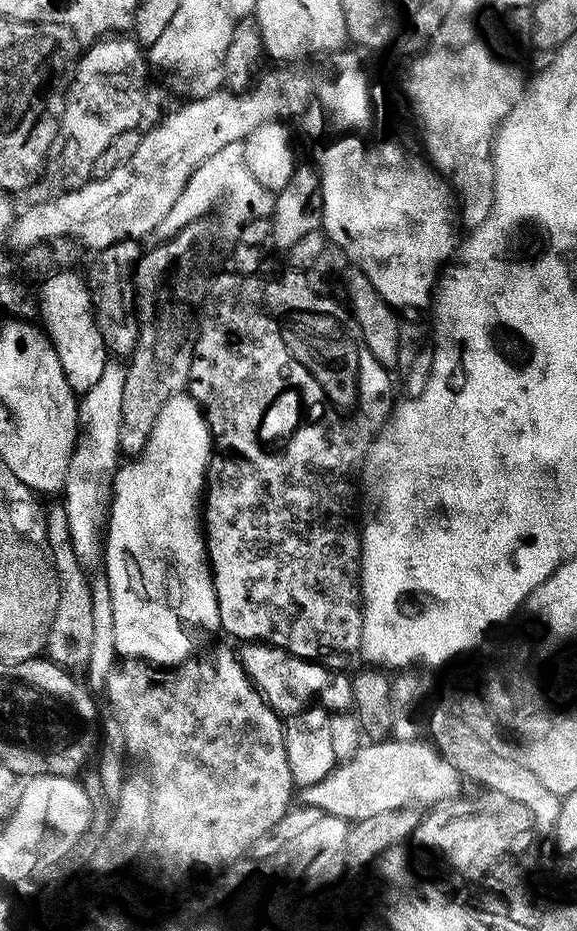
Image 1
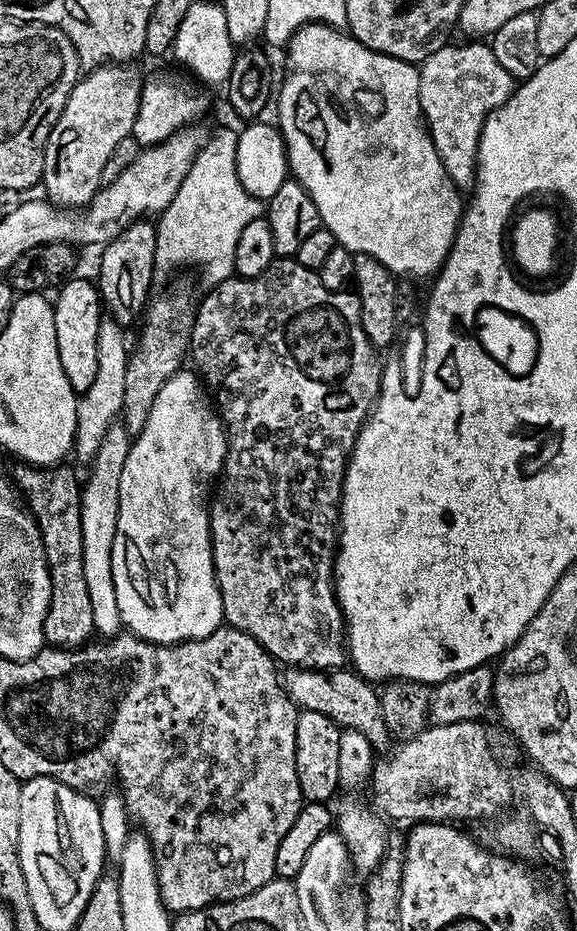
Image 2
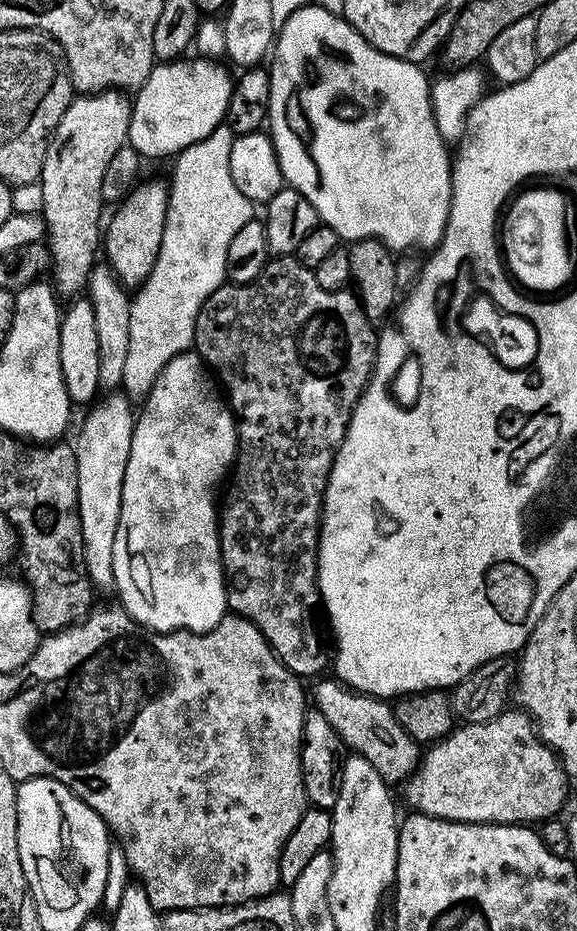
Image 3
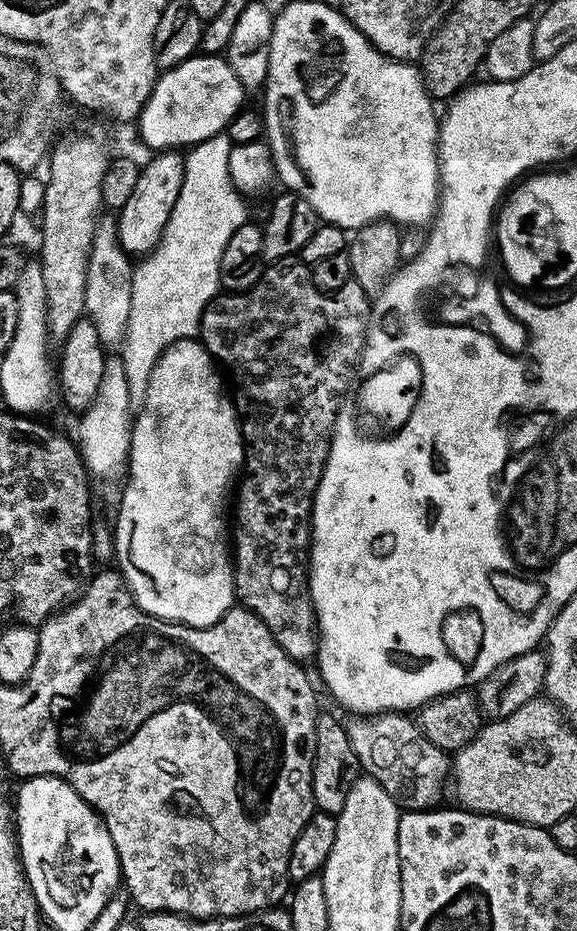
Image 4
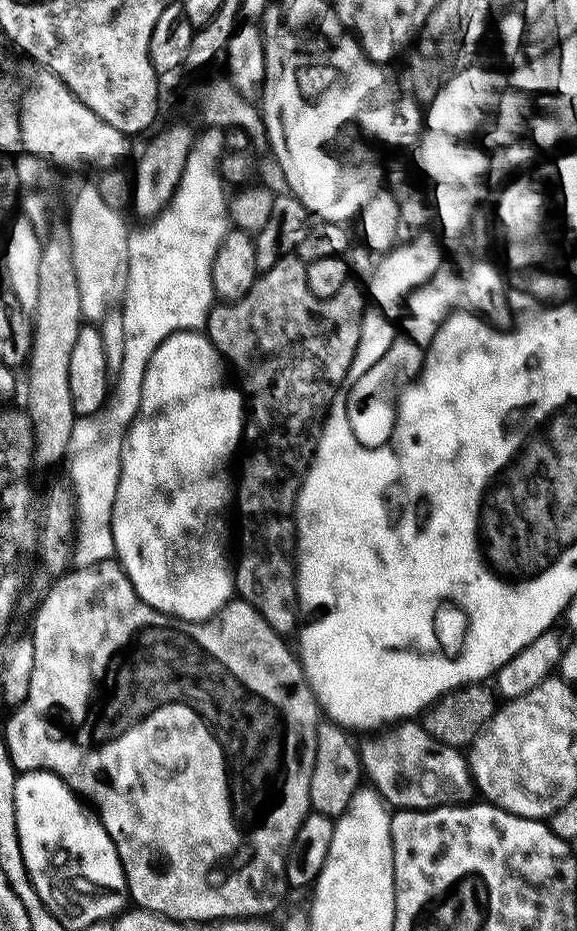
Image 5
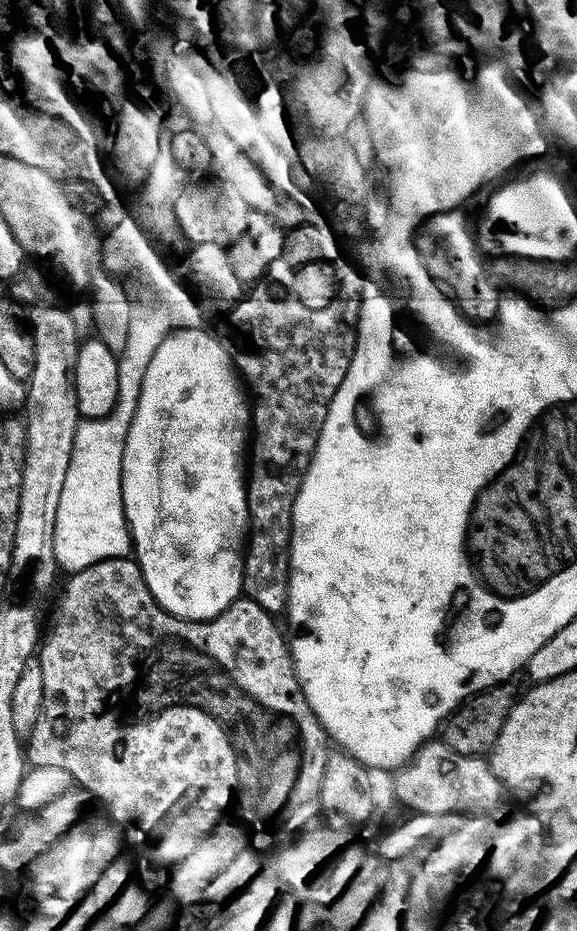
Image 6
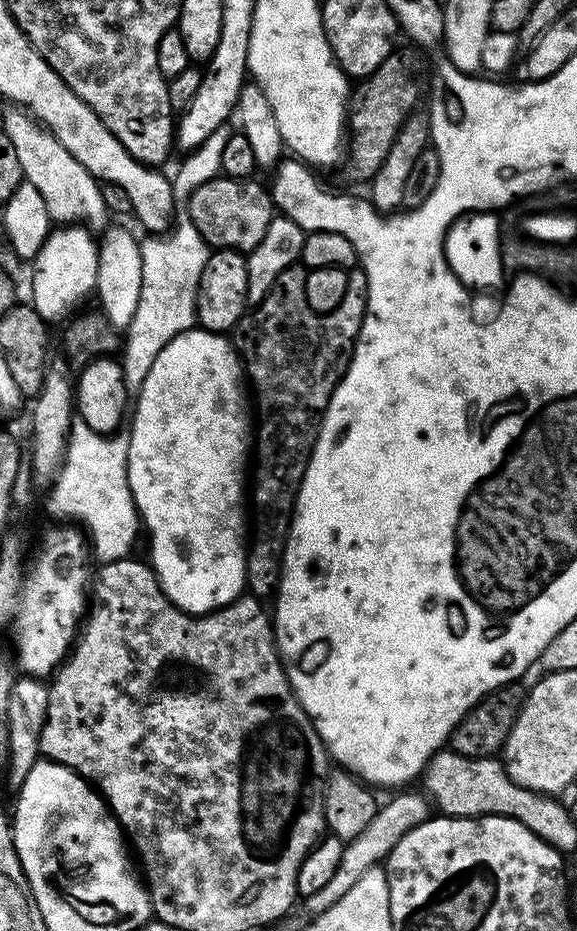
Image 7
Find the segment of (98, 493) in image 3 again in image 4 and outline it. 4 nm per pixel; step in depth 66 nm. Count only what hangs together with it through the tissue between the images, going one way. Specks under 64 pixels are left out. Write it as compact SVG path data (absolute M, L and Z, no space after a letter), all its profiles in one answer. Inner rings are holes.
M122 360L105 361L102 380L94 402L80 417L78 426L78 447L85 467L91 477L100 480L116 480L125 475L128 455L132 447L132 426L134 416L127 389L125 364Z

